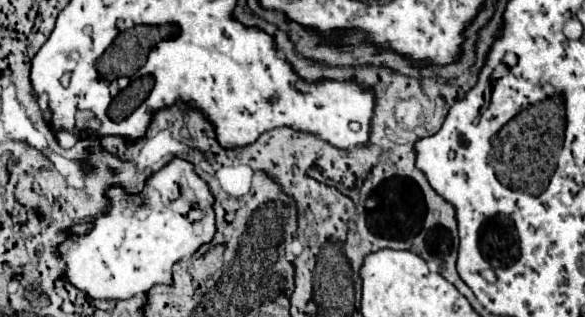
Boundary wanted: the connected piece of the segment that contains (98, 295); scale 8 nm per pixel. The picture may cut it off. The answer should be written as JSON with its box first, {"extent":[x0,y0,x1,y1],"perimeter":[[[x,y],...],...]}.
{"extent":[61,159,215,299],"perimeter":[[[173,159],[159,173],[155,173],[141,195],[125,195],[121,189],[107,191],[111,199],[111,209],[97,217],[95,227],[85,237],[71,237],[61,245],[61,255],[67,261],[65,279],[77,289],[89,293],[93,299],[129,299],[149,291],[157,283],[171,283],[171,267],[175,261],[189,259],[199,245],[211,241],[215,233],[215,213],[213,195],[209,193],[205,181],[201,181],[193,165],[183,159]]]}

